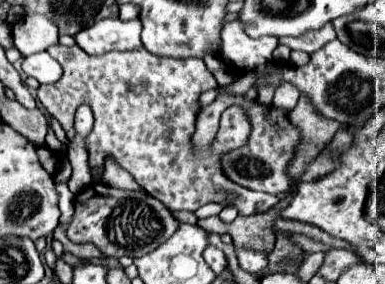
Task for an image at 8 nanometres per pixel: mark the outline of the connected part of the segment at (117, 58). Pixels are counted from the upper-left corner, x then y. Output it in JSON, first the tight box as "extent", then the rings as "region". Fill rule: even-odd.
{"extent":[38,44,278,216],"region":[[[54,44],[48,48],[48,54],[62,64],[64,76],[58,84],[40,86],[38,100],[60,122],[70,142],[76,136],[76,108],[88,104],[94,112],[92,132],[84,138],[92,182],[102,176],[106,158],[114,158],[134,176],[140,188],[158,198],[168,210],[196,212],[210,202],[230,204],[232,198],[232,204],[238,204],[240,216],[252,216],[264,214],[278,204],[278,196],[234,184],[220,166],[220,156],[248,142],[252,126],[244,108],[226,108],[210,148],[206,152],[194,150],[192,134],[196,128],[196,114],[200,112],[198,100],[202,92],[214,88],[214,76],[208,72],[202,58],[162,58],[146,52],[142,46],[130,52],[90,56],[78,46]]]}

